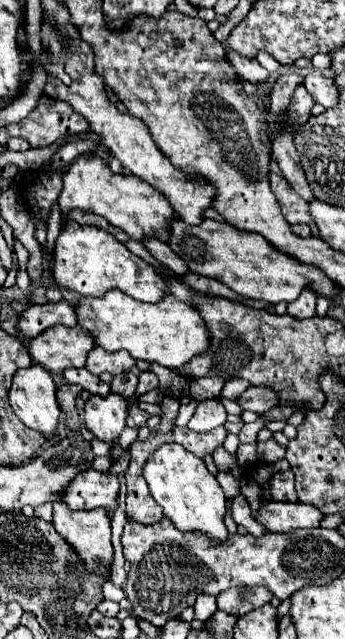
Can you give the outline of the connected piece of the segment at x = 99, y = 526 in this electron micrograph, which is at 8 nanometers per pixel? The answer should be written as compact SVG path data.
M63 502L53 504L53 526L55 530L75 548L79 558L85 562L87 570L101 574L109 580L109 568L113 564L113 546L111 546L111 526L109 514L103 508L95 510L69 510Z

